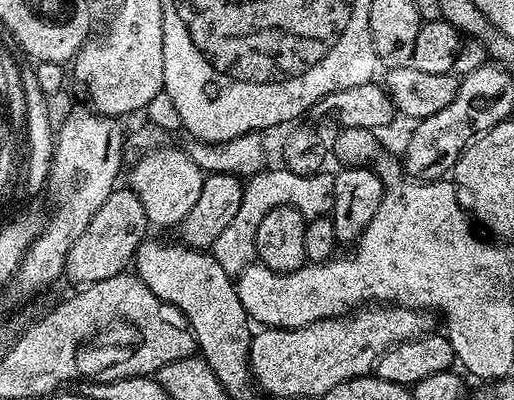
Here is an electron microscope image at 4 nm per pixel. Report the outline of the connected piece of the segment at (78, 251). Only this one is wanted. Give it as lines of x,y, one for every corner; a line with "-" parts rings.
116,188
100,204
100,212
88,220
88,228
84,228
84,236
72,244
72,248
66,257
64,269
65,281
78,282
77,284
89,284
91,282
103,282
112,276
123,273
131,265
134,253
138,251
138,245
147,237
148,223
144,206
129,188

